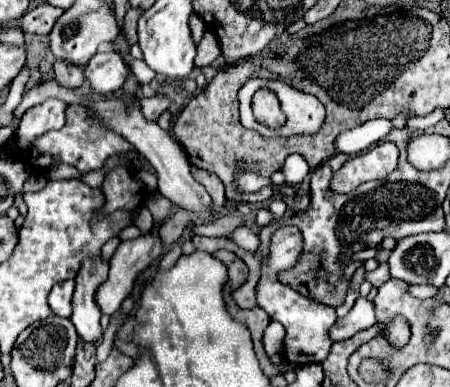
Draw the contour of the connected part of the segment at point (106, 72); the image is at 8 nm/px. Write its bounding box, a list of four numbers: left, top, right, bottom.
[84,51,130,95]

